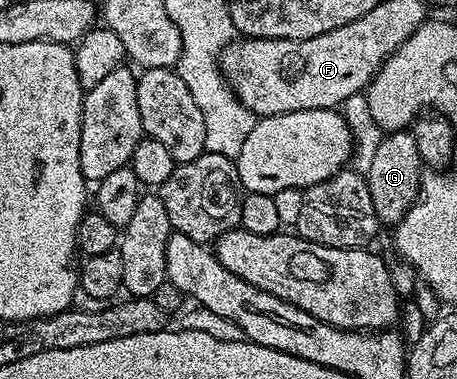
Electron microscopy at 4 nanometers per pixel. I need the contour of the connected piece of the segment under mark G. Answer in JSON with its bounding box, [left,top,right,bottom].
[365,130,424,227]

